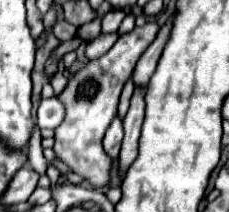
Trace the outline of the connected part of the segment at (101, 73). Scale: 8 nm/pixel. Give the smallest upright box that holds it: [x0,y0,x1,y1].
[54,22,160,188]

